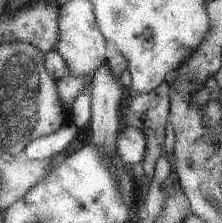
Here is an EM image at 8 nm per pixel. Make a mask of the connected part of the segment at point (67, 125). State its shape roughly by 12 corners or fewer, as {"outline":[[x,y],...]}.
{"outline":[[66,121],[23,149],[28,160],[62,154],[79,131]]}

